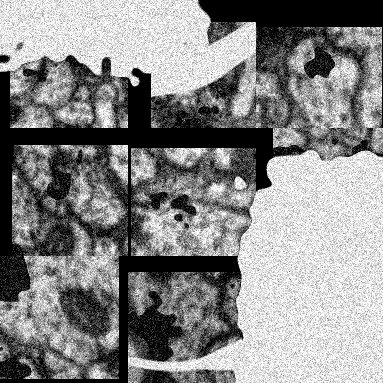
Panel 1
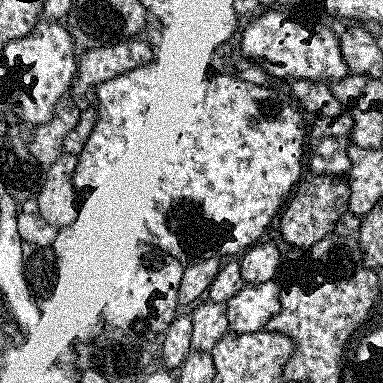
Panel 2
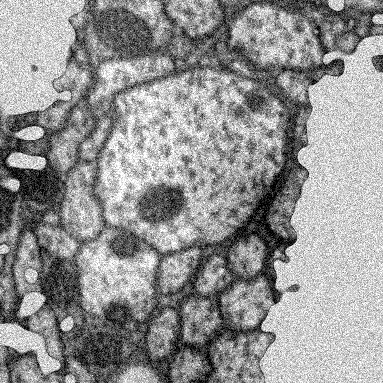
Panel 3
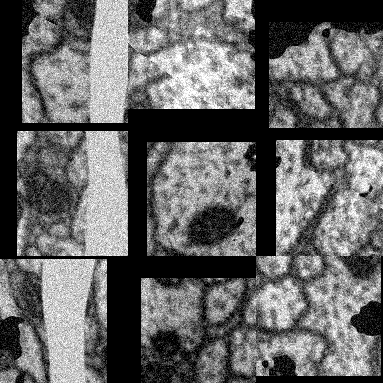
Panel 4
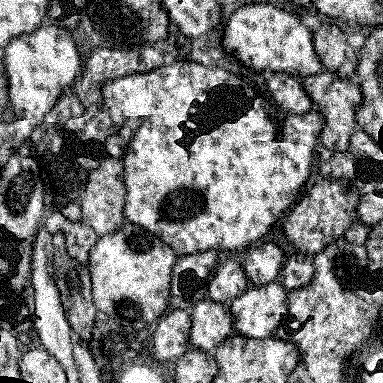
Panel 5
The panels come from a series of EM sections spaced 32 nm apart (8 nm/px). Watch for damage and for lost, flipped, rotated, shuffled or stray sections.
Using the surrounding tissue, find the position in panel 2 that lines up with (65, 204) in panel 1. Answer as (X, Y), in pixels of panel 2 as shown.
(336, 224)

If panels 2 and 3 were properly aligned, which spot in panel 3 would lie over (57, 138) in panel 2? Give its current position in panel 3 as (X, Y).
(71, 145)

